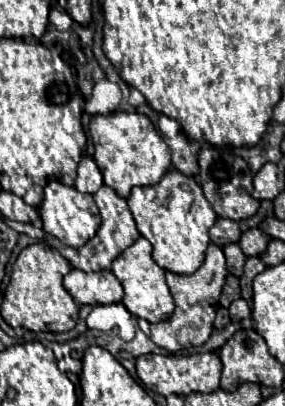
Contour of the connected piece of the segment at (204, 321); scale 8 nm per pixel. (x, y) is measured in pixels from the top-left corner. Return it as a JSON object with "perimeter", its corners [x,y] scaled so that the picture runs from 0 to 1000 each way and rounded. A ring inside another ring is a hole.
{"perimeter":[[[733,601],[726,626],[719,626],[719,645],[684,675],[635,680],[635,675],[593,670],[586,704],[614,734],[614,764],[593,778],[593,788],[530,798],[530,837],[558,857],[579,857],[586,867],[628,867],[628,862],[691,857],[691,852],[719,847],[747,818],[747,788],[754,788],[754,768],[768,759],[768,729],[789,704],[796,675],[804,670],[796,670],[782,616],[754,601]]]}

